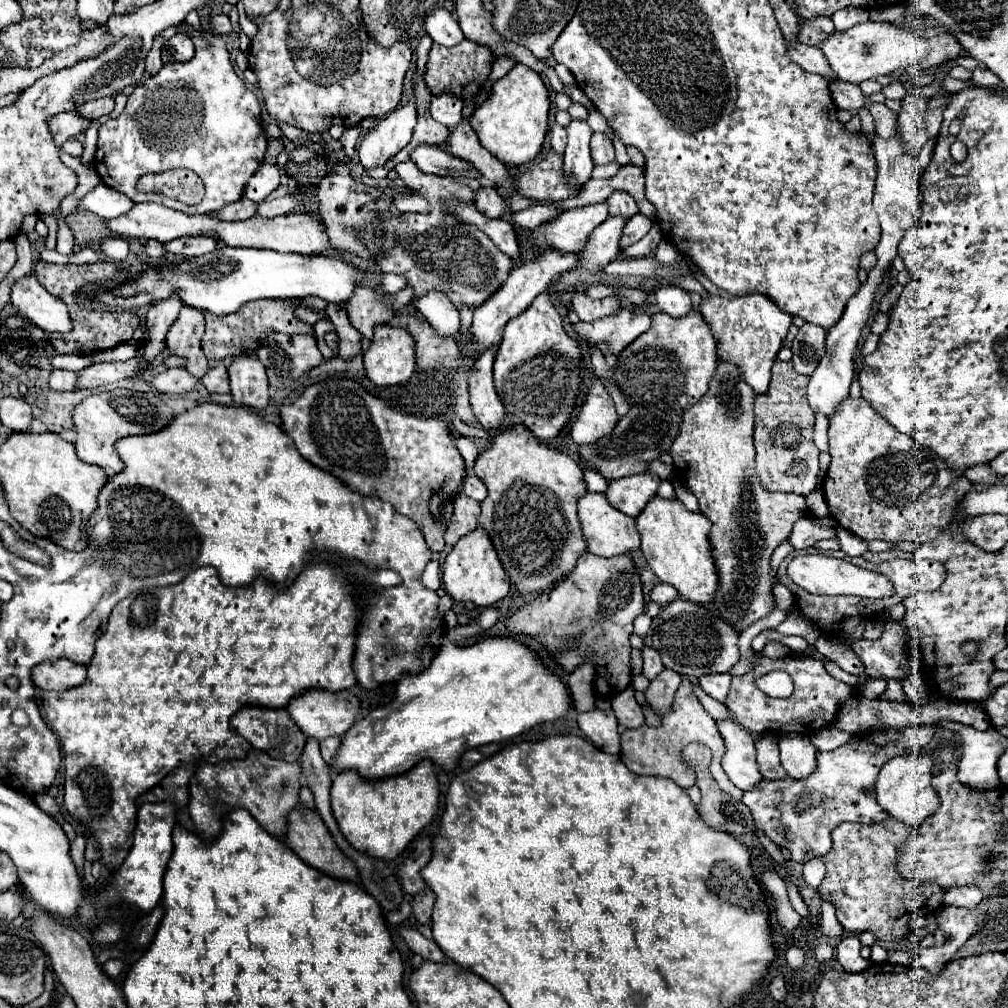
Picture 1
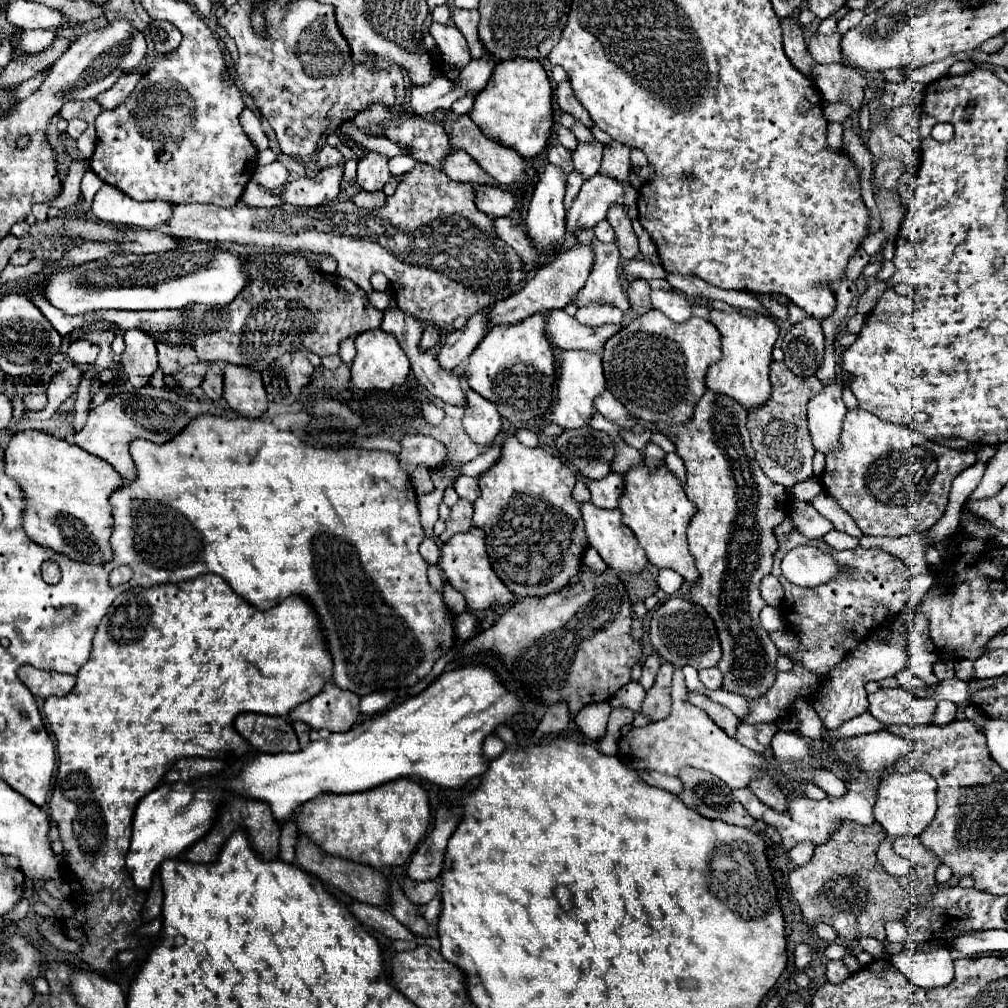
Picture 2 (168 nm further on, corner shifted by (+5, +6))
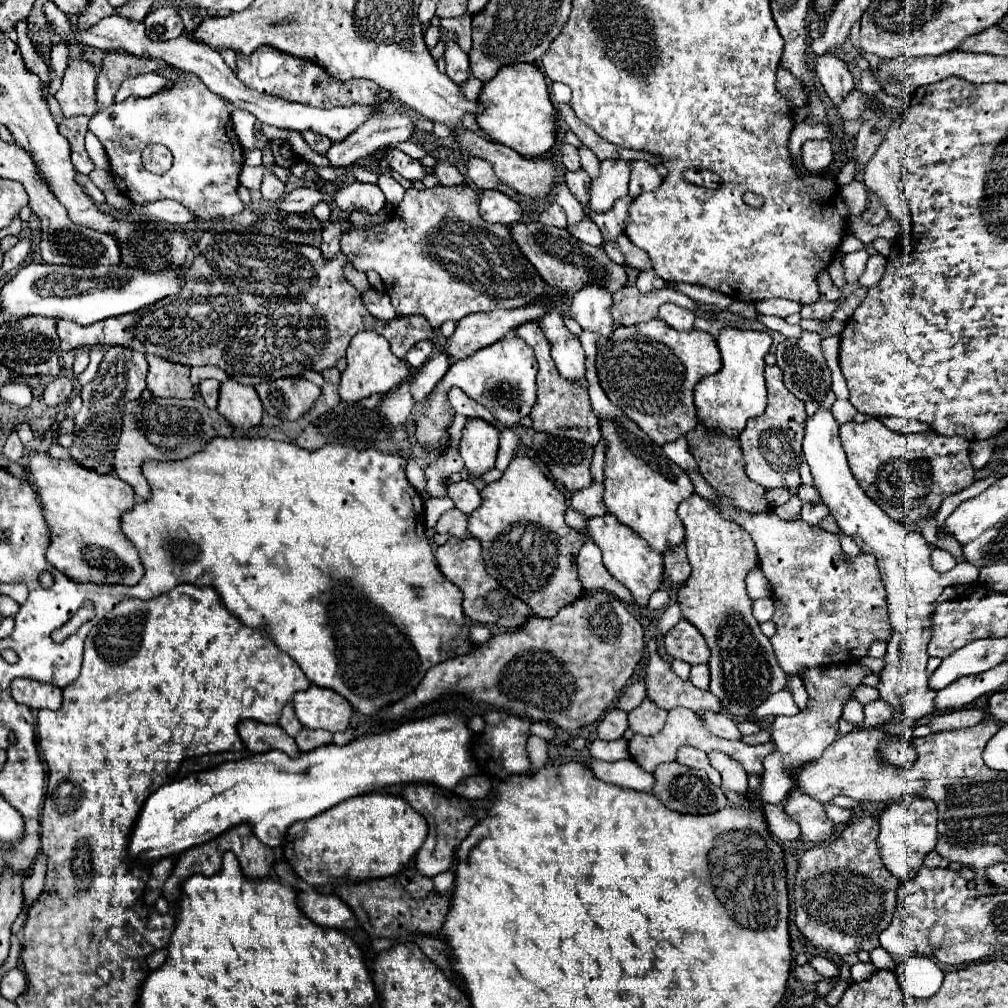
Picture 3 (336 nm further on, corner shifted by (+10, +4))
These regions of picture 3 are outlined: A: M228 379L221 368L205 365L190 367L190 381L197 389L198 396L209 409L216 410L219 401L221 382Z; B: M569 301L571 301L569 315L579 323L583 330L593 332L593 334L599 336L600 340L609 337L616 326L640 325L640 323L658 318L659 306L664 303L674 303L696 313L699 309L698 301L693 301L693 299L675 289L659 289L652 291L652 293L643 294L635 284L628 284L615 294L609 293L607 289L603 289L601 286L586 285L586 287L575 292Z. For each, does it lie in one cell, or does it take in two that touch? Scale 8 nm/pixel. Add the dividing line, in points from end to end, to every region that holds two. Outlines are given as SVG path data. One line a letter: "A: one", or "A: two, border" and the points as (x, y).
A: two, border (220, 382), (214, 378), (205, 378), (197, 388)
B: two, border (612, 294), (611, 303), (607, 310), (615, 326)

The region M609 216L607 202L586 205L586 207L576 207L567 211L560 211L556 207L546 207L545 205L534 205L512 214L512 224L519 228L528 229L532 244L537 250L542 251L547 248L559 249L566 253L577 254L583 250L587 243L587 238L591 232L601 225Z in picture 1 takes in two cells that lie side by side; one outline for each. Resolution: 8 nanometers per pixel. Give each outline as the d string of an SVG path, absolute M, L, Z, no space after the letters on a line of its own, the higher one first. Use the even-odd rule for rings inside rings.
M607 202L563 211L556 219L543 222L529 237L537 250L559 249L577 254L583 250L591 232L609 216Z
M534 205L528 207L528 209L523 209L521 211L512 214L512 224L519 228L525 227L528 229L527 232L531 232L537 227L540 227L543 222L549 222L550 220L556 219L562 211L556 207L546 207L545 205Z

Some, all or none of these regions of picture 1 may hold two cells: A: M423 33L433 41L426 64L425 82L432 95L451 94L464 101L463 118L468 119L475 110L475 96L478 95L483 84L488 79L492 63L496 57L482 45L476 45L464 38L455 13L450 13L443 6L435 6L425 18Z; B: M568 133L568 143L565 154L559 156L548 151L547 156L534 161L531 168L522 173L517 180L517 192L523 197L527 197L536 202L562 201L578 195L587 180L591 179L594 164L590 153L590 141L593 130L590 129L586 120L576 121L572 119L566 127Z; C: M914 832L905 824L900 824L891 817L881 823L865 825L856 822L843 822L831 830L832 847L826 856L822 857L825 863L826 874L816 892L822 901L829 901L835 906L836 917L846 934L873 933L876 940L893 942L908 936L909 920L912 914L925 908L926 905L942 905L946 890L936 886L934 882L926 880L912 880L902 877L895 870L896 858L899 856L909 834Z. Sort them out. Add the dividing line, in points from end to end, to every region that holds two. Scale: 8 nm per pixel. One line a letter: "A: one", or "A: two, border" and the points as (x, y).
A: two, border (464, 38), (452, 46), (433, 42)
B: two, border (562, 156), (560, 170), (578, 190)
C: one

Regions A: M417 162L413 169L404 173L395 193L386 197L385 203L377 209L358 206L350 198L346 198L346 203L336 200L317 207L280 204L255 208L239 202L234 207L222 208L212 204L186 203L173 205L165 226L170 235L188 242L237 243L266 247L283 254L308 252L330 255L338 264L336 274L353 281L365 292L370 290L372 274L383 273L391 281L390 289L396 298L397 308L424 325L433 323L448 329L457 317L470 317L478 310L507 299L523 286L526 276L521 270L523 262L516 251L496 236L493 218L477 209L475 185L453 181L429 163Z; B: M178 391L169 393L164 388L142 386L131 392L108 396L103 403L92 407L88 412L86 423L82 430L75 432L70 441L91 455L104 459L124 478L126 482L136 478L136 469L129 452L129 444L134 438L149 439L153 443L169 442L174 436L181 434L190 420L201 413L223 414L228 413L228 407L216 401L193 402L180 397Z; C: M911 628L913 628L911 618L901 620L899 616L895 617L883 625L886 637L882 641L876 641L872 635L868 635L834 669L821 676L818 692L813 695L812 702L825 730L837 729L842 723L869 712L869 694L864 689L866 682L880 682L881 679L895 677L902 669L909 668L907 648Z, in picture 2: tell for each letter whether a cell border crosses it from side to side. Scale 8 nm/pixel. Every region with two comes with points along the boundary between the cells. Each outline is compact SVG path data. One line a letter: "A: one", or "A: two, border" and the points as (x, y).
A: one
B: one
C: one

